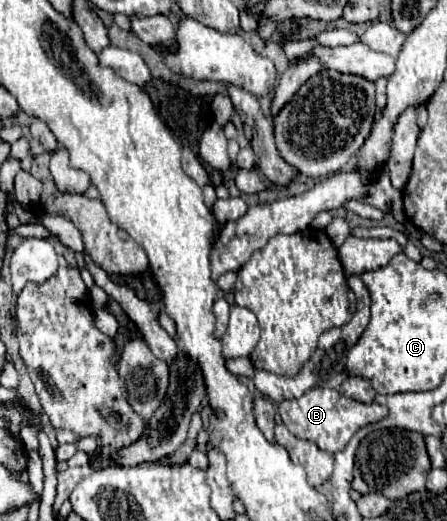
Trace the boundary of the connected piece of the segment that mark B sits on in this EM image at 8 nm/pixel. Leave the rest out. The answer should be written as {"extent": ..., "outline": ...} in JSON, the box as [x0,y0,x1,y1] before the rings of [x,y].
{"extent":[279,387,387,453],"outline":[[[313,387],[309,389],[305,395],[301,395],[299,399],[291,399],[291,401],[283,401],[279,405],[279,415],[285,423],[285,427],[299,439],[307,439],[317,443],[319,449],[327,451],[327,453],[337,453],[339,449],[347,447],[347,441],[351,441],[351,437],[365,425],[381,421],[383,417],[387,417],[387,407],[371,403],[359,403],[353,401],[349,397],[343,397],[339,391],[335,389],[325,389],[325,387]]]}

